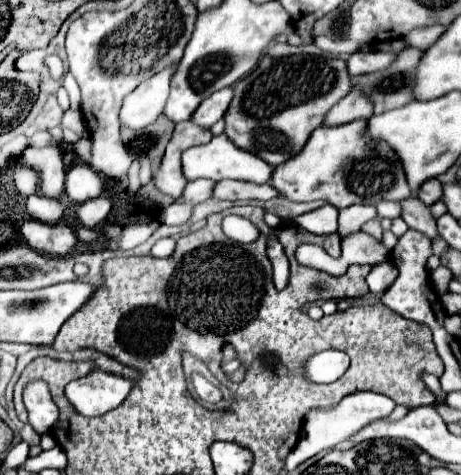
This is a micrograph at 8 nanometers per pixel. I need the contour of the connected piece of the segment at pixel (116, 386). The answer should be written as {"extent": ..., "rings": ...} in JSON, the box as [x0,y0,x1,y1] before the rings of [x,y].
{"extent":[65,370,135,418],"rings":[[[93,370],[93,374],[69,382],[65,386],[65,396],[81,416],[93,418],[117,408],[133,390],[133,386],[135,380],[127,380],[103,370]]]}

